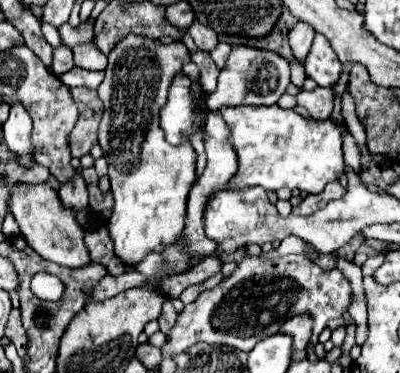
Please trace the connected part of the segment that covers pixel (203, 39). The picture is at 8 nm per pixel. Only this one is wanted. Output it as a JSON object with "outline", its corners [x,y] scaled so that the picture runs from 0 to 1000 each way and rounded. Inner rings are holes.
{"outline":[[[488,56],[473,72],[473,94],[483,99],[488,121],[508,137],[528,137],[543,121],[543,88],[533,78],[523,78],[518,67],[508,67],[503,56]]]}

